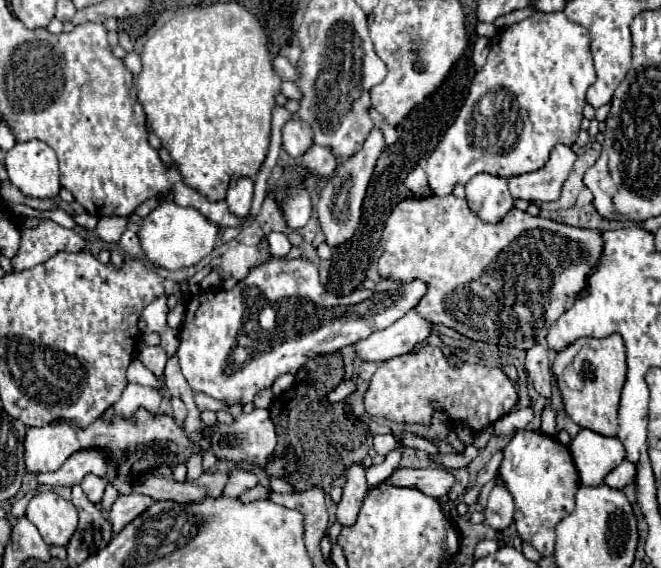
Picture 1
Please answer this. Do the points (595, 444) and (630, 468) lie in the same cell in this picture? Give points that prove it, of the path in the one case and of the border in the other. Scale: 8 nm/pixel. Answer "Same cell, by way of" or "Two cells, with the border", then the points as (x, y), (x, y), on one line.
Two cells, with the border (603, 484), (604, 477), (608, 473), (610, 473), (610, 471), (613, 471), (616, 467), (618, 467), (620, 463), (623, 463), (625, 460)

